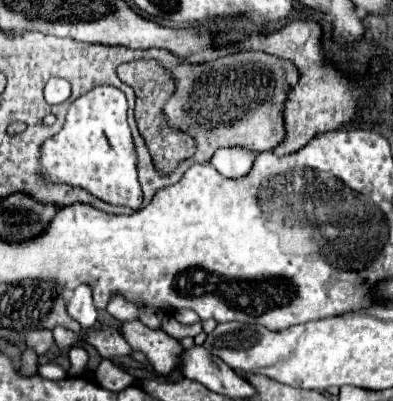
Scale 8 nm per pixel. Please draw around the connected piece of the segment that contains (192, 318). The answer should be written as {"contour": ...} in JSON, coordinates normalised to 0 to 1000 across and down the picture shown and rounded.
{"contour":[[[458,771],[443,778],[443,791],[463,808],[494,808],[509,803],[506,788],[489,773]]]}

